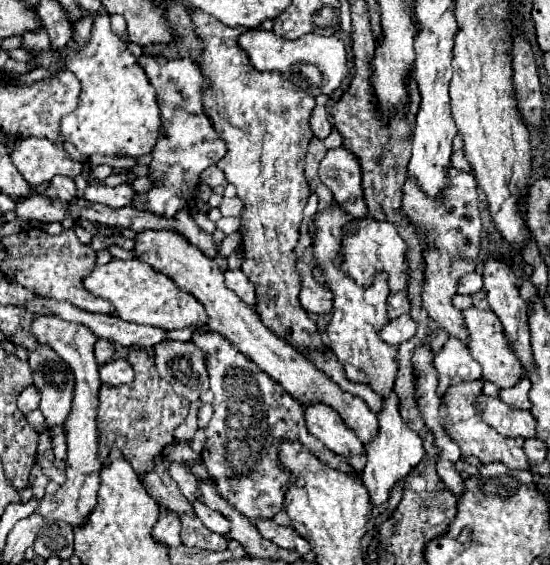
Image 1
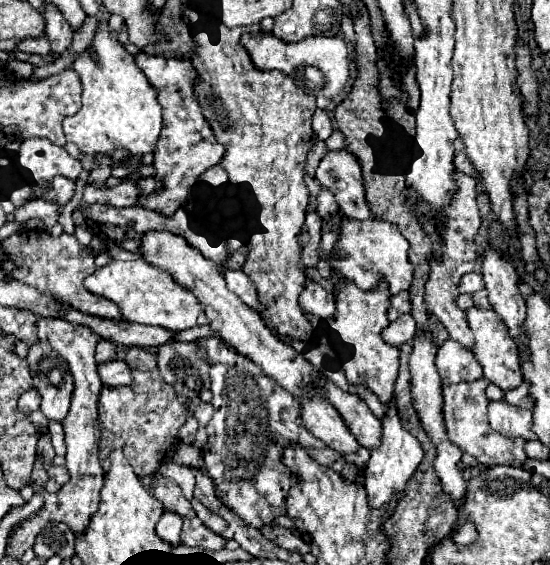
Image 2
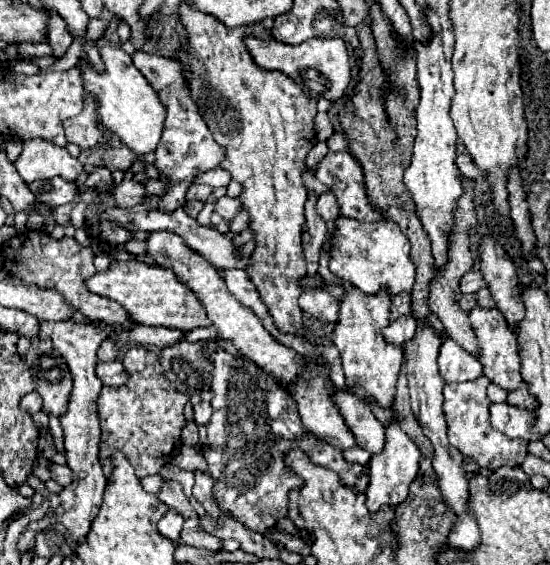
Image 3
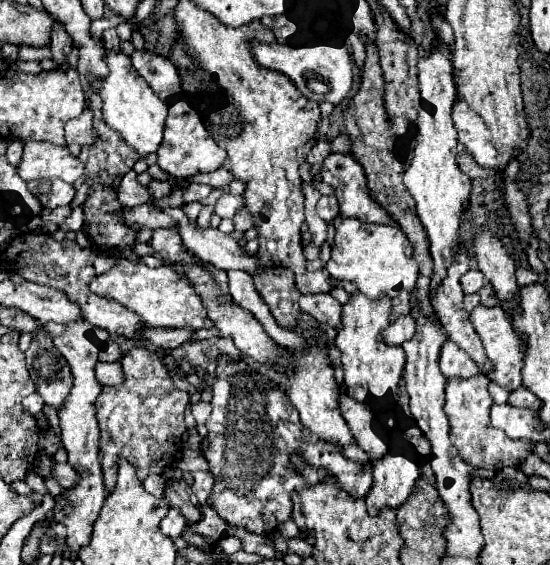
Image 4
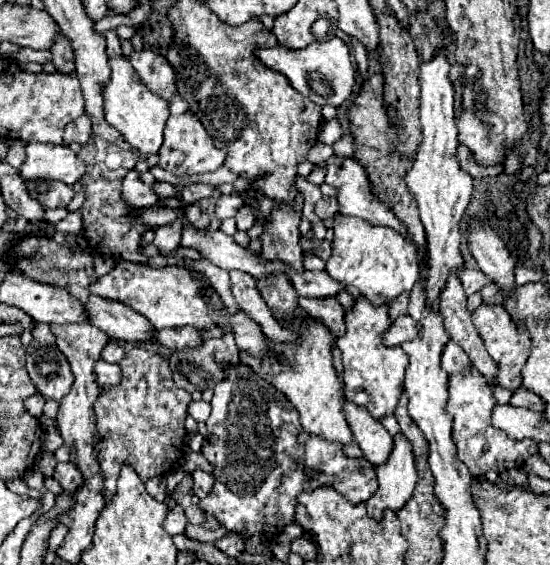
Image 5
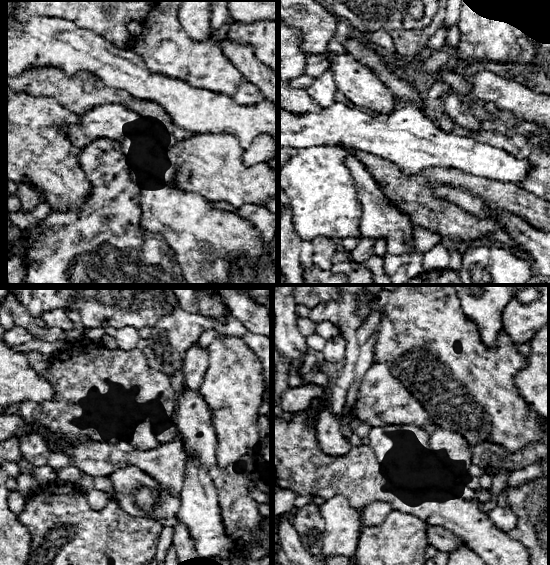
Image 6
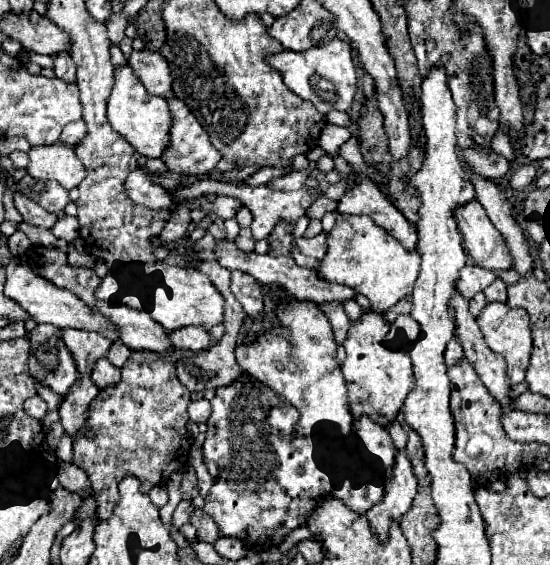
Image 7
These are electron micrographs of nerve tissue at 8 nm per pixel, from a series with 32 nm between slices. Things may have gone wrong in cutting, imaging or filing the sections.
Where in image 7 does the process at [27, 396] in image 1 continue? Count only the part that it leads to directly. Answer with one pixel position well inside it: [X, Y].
[35, 407]

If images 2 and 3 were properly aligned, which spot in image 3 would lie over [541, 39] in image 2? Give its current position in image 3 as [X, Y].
[541, 39]

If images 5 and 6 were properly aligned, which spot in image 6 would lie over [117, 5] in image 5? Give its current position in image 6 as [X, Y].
[508, 499]

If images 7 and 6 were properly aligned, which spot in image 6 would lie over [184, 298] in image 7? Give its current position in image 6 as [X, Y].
[234, 376]

